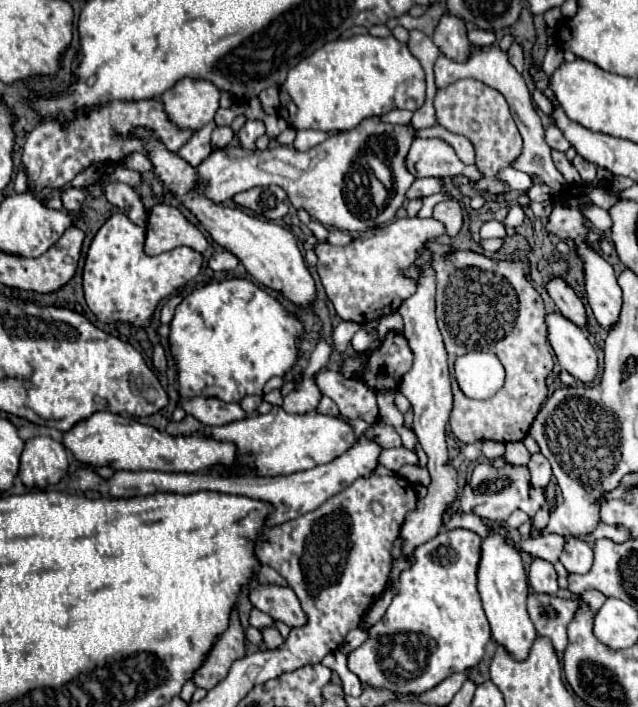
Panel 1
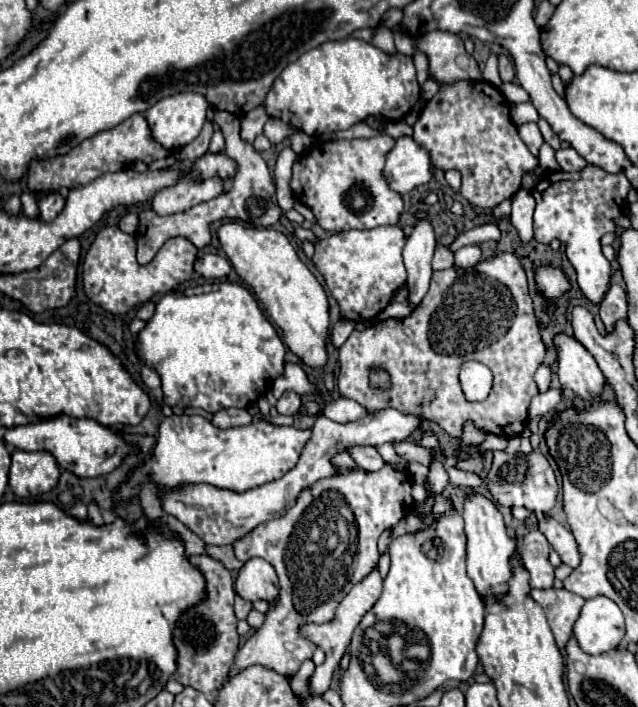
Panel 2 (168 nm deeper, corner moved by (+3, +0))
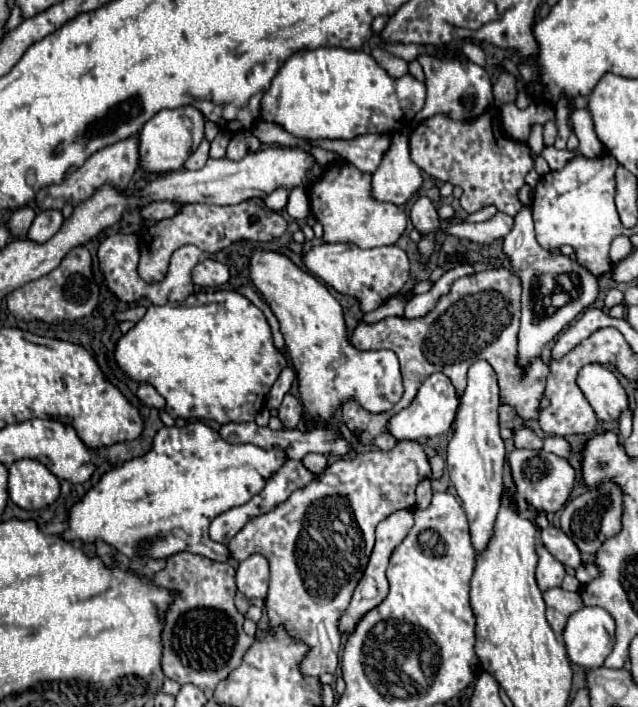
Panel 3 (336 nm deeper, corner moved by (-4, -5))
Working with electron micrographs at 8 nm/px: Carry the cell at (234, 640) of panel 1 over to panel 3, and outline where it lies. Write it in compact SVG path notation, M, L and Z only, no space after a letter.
M177 553L167 559L167 567L153 577L153 583L179 593L179 597L175 599L175 603L171 605L171 609L167 613L167 621L165 621L165 629L163 629L165 677L177 681L179 685L191 683L199 689L215 689L219 681L227 679L227 675L235 667L239 667L243 655L247 653L247 649L253 643L253 637L249 637L243 631L245 617L235 609L235 603L233 603L233 597L237 593L235 567L229 563L211 561L211 559L207 559L203 555L195 555L195 553Z

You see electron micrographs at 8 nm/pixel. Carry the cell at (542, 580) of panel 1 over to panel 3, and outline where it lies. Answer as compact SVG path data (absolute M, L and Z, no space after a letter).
M537 543L537 585L541 591L547 591L551 587L559 587L563 577L565 577L565 567L563 563L559 563L549 549L543 543Z

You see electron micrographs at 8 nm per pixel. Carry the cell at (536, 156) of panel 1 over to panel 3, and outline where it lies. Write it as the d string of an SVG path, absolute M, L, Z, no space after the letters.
M533 125L533 131L531 131L531 135L529 135L529 141L527 141L527 145L531 147L531 151L535 153L535 155L541 155L541 151L543 151L543 127L541 125Z

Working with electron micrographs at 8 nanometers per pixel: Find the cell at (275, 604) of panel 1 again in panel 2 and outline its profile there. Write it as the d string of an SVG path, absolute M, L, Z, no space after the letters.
M250 558L238 570L234 588L236 588L236 594L240 594L244 600L272 602L272 598L276 598L278 594L276 572L272 570L272 566L266 560Z

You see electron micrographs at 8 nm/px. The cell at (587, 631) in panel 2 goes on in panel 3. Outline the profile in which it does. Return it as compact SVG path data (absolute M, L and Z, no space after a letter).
M583 607L569 617L563 631L563 639L571 663L585 669L601 667L605 657L611 653L611 647L615 645L615 619L611 619L611 615L603 611L603 607Z

